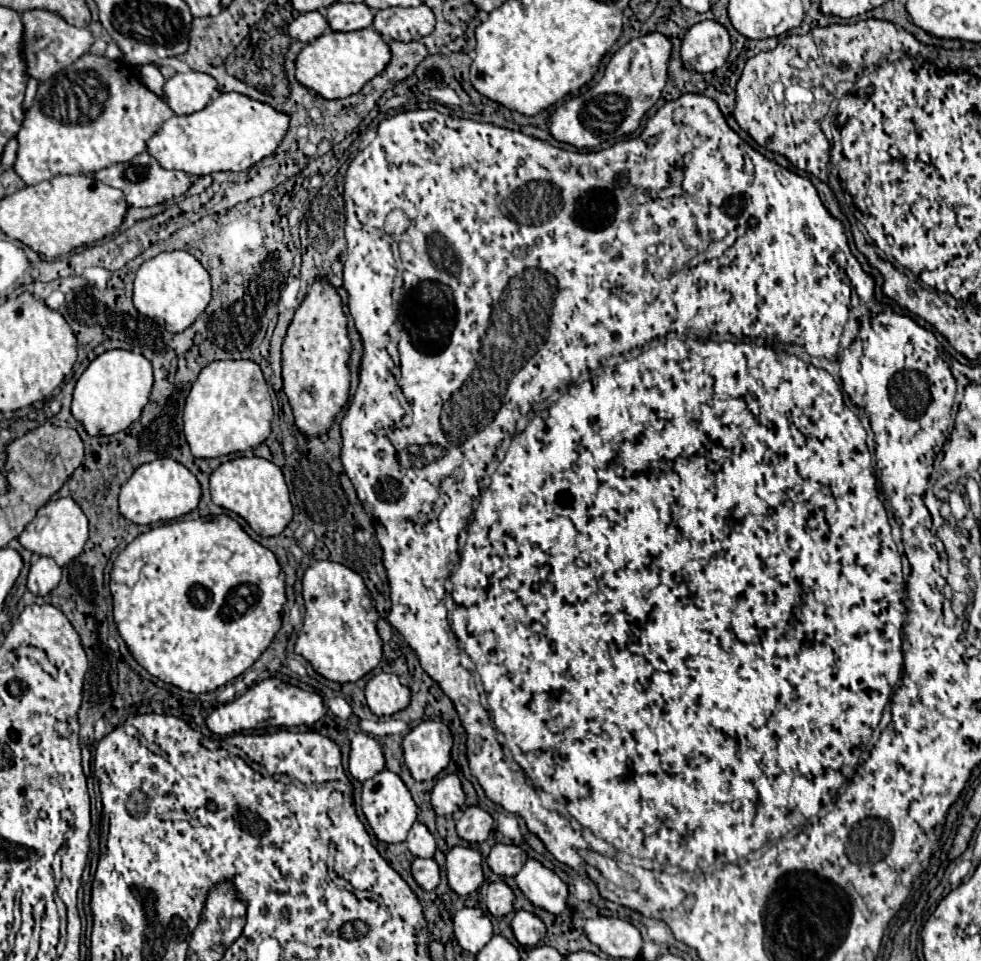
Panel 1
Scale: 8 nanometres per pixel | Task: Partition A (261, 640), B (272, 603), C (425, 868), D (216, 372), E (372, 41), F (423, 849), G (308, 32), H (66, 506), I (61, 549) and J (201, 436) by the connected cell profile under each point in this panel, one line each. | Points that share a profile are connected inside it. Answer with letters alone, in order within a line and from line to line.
A B
C
D J
E
F
G
H I

